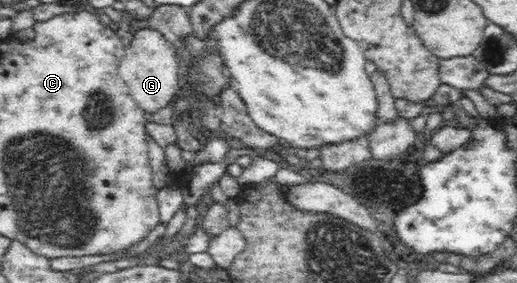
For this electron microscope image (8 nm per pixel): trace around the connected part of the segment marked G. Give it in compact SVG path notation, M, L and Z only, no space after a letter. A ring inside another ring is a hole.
M144 27L133 32L132 41L125 54L118 68L118 75L125 80L134 102L149 114L171 104L169 101L177 93L179 76L177 51L172 44L157 30Z

